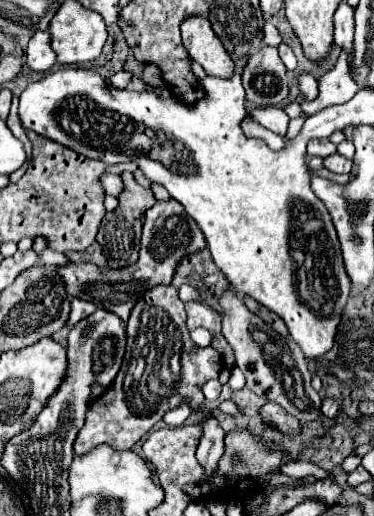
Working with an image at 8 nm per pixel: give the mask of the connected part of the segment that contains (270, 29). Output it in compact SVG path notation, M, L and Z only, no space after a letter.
M265 23L265 45L277 47L279 43L281 43L281 35L279 35L277 27L271 25L271 23Z

